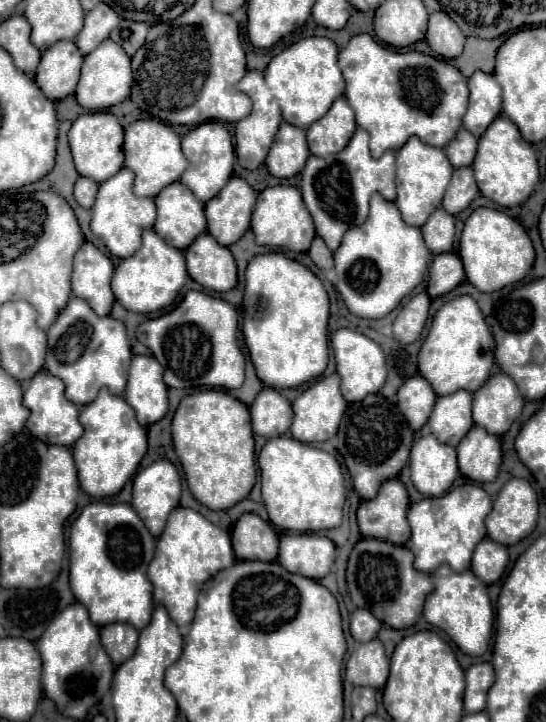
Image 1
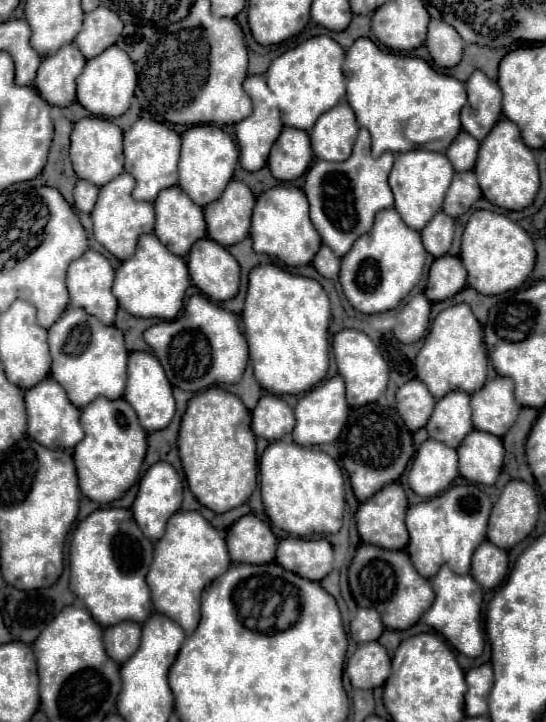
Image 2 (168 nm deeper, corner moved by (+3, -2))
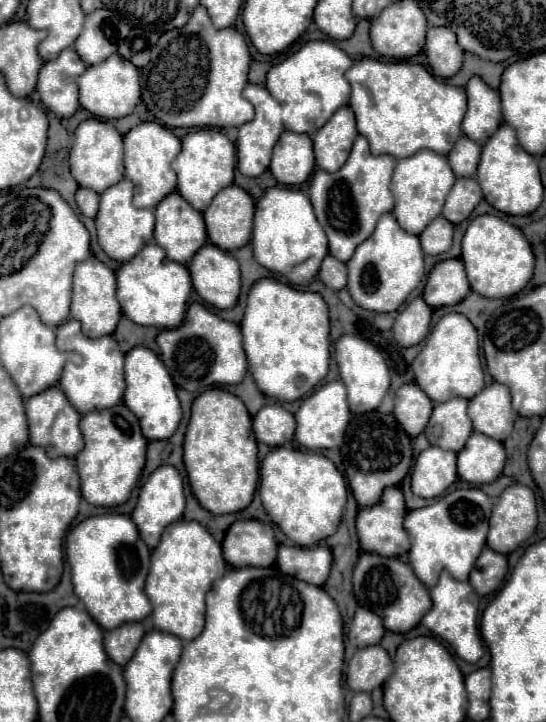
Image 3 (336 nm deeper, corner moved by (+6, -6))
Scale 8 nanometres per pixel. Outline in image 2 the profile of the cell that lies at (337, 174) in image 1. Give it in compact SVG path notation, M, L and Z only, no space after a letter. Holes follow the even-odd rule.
M360 129L352 155L346 161L314 161L308 169L304 193L310 203L310 219L320 233L322 243L326 243L338 257L346 255L352 243L370 231L374 215L378 211L394 205L394 197L388 187L388 173L392 163L392 153L384 153L378 159L370 155L370 133L366 129Z

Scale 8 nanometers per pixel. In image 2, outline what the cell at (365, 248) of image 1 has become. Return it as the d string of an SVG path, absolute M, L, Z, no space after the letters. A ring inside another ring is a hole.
M382 209L374 227L356 239L354 247L340 261L340 285L348 303L360 313L382 313L396 309L400 301L414 289L424 273L426 251L420 233L406 227L394 209Z

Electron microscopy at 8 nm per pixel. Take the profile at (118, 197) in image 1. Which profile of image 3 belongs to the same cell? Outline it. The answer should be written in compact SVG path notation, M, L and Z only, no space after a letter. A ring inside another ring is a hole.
M121 179L117 185L109 187L101 195L101 205L97 213L97 237L101 249L115 261L127 261L135 253L139 253L147 243L153 241L155 213L153 209L137 209L133 205L133 183L129 179Z

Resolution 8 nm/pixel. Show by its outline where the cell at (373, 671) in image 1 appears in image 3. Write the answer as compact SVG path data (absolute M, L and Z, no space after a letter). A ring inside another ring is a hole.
M363 647L357 649L347 667L347 685L353 691L373 691L383 685L383 681L391 675L393 661L389 653L381 647Z

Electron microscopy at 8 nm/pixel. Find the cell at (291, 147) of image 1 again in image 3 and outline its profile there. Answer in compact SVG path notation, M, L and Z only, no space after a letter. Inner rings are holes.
M283 131L269 165L273 177L283 185L301 185L315 169L313 141L309 135Z

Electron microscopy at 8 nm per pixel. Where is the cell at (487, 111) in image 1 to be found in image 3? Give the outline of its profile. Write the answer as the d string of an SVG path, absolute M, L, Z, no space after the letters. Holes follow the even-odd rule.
M471 77L465 91L469 105L461 125L463 133L477 143L485 143L503 121L499 93L491 89L481 77Z

